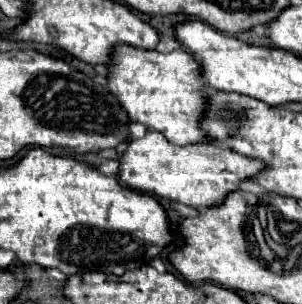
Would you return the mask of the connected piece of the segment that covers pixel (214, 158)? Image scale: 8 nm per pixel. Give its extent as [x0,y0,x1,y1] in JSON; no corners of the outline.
[118,132,266,208]

